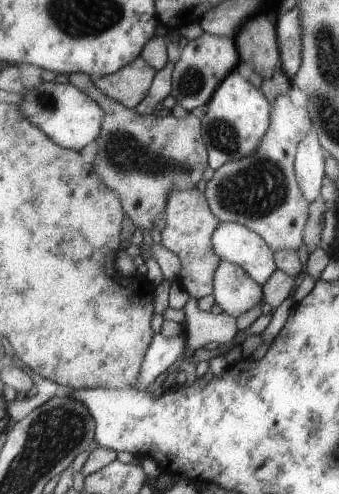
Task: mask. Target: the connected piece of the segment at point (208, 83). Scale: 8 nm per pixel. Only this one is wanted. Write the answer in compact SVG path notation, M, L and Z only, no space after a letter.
M208 33L189 40L181 51L172 73L171 95L176 99L176 104L191 111L212 99L217 88L229 72L232 72L232 68L236 69L240 62L236 45L228 36L214 36Z

